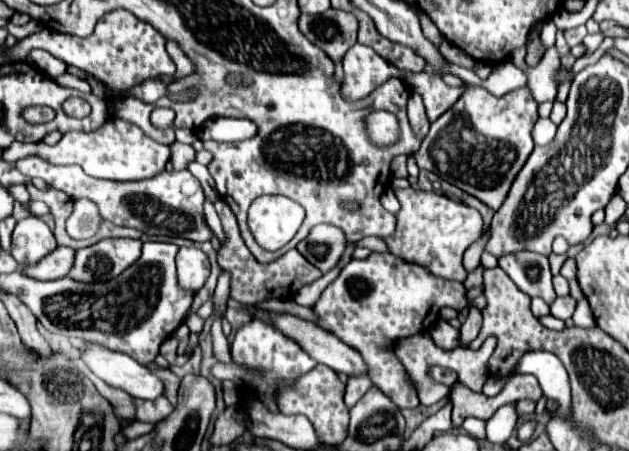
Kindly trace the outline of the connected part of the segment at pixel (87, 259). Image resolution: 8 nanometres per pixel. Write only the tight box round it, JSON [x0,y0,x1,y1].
[68,239,140,283]

